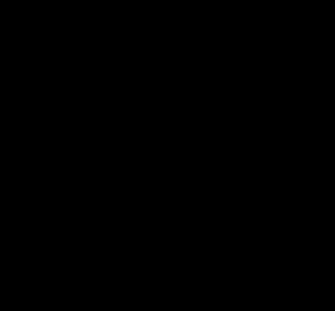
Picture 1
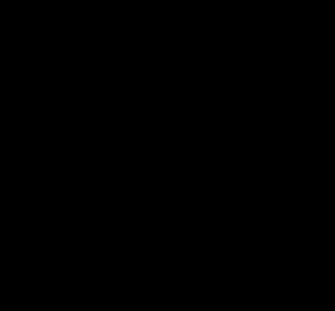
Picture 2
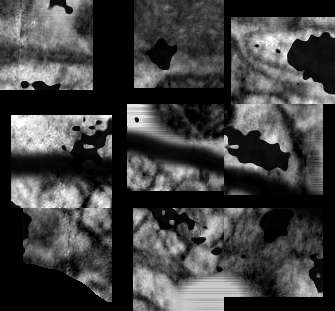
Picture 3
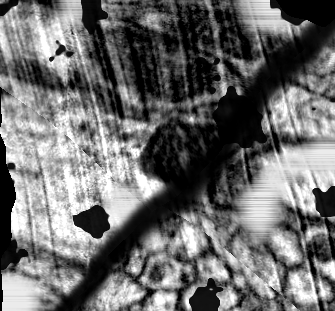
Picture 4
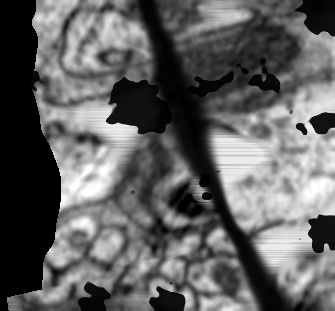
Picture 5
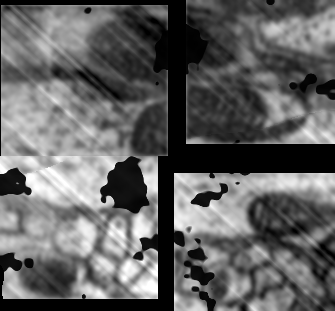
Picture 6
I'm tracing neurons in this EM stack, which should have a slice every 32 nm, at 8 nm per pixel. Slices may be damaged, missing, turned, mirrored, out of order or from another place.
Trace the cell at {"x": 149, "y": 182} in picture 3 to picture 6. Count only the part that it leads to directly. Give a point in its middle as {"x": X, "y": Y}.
{"x": 151, "y": 228}

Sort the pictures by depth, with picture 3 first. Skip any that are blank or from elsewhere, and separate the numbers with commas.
3, 6, 5, 4

